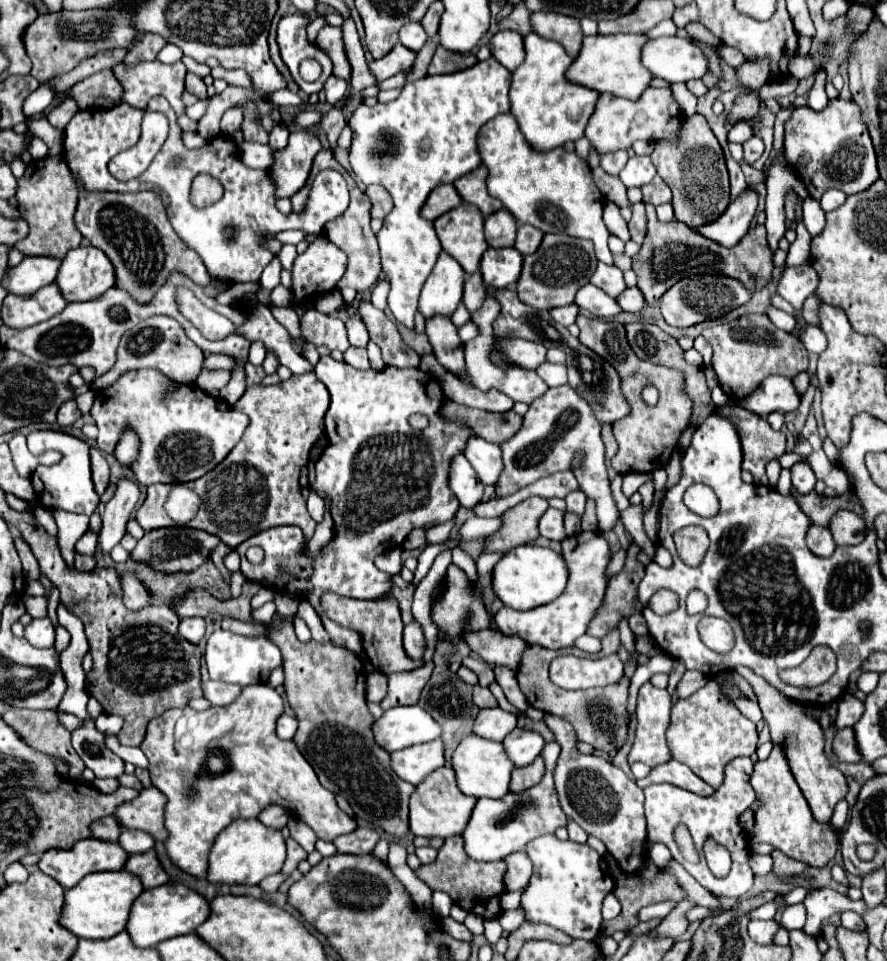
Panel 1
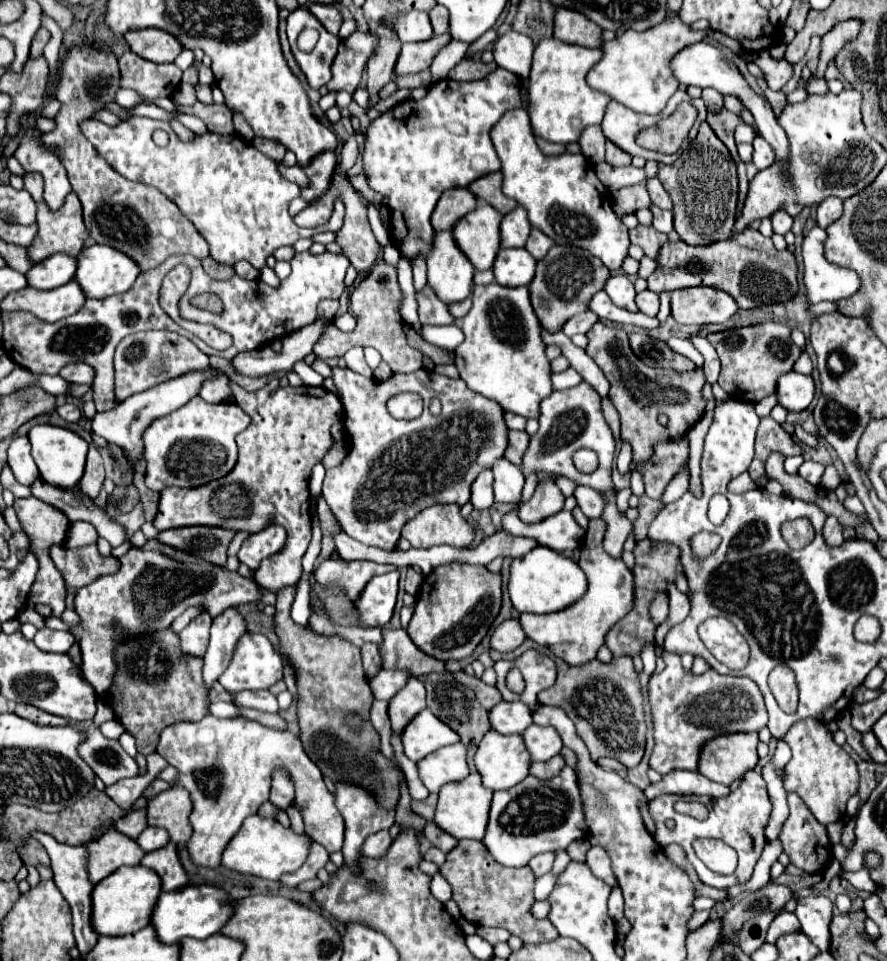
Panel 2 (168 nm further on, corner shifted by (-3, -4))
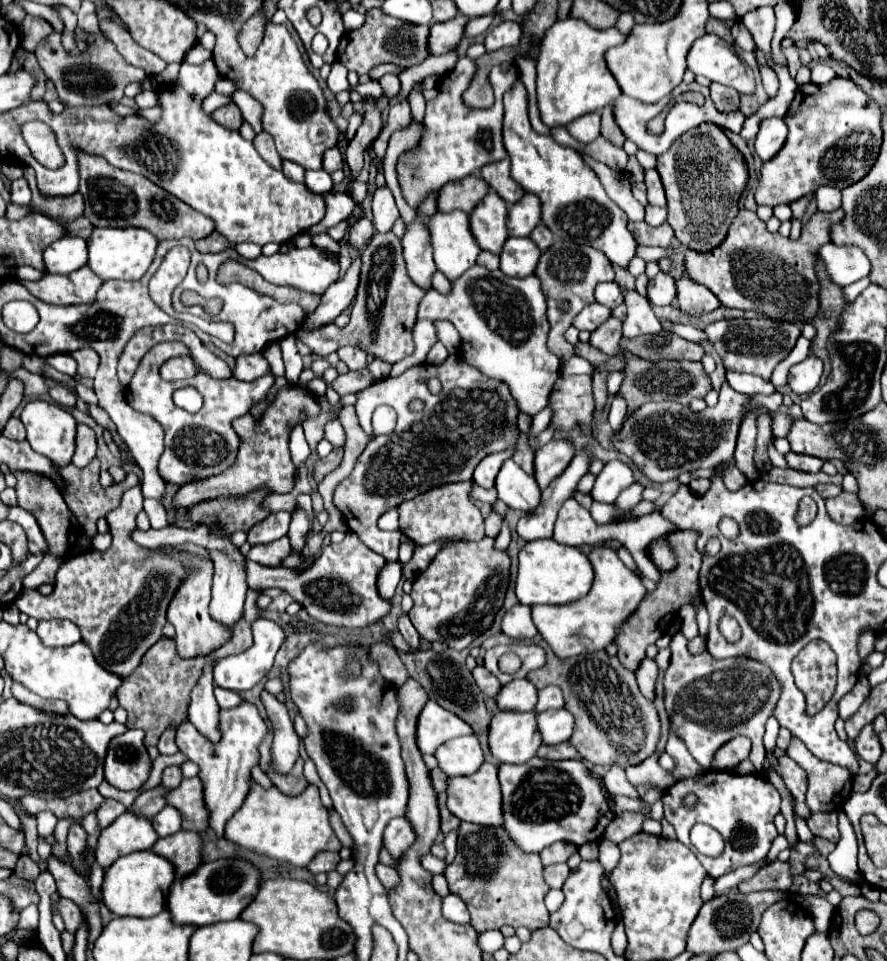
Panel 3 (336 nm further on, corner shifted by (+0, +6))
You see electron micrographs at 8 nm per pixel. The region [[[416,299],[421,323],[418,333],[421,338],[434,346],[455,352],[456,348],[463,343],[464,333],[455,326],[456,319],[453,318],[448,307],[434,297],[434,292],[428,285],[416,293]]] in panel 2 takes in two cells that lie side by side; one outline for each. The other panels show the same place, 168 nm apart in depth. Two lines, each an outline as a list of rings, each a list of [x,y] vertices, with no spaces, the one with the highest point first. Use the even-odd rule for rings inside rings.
[[[425,285],[424,289],[416,293],[416,301],[419,305],[419,321],[421,325],[452,325],[455,322],[455,318],[449,312],[446,305],[442,305],[442,302],[438,301],[437,297],[434,297],[434,292],[430,290],[428,285]]]
[[[455,324],[443,326],[421,325],[418,330],[423,340],[434,346],[445,348],[449,352],[455,352],[464,340],[464,333]]]

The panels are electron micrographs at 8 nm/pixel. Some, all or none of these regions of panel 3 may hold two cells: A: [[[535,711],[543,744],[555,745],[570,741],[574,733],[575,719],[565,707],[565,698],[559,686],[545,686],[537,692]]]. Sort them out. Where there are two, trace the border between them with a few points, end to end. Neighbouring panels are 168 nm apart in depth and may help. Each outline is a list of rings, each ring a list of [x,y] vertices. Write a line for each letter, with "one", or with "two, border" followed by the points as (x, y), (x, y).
A: two, border (565, 707), (548, 708), (537, 713)

